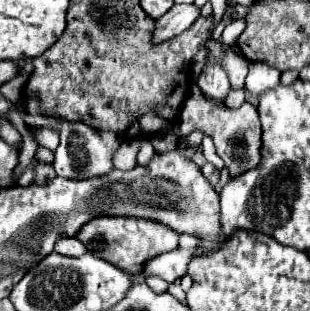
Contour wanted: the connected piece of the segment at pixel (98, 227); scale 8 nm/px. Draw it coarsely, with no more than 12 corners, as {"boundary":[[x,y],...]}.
{"boundary":[[95,217],[77,239],[131,275],[179,247],[159,221]]}

